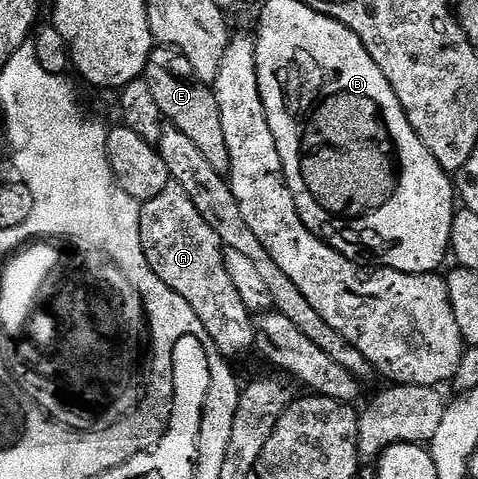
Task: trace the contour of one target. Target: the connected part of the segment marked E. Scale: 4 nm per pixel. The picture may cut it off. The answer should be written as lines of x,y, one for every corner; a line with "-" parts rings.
160,45
153,48
142,77
147,81
165,120
180,132
186,133
186,137
194,141
195,147
202,149
206,161
210,161
214,169
227,172
230,151
226,149
226,136
222,133
221,110
218,109
215,90
198,77
190,61
175,48

